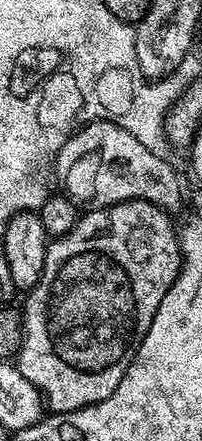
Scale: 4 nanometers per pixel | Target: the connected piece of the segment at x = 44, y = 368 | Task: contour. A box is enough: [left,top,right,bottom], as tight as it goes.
[16,202,182,414]

